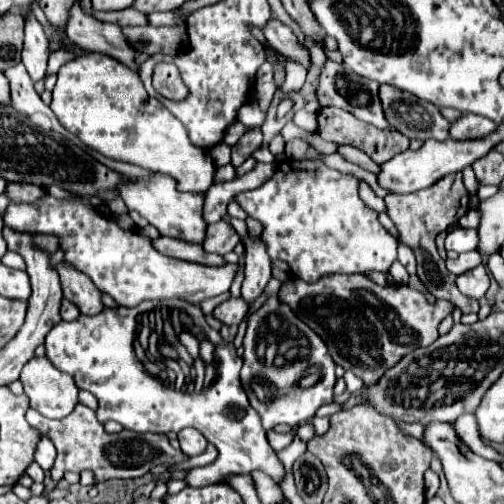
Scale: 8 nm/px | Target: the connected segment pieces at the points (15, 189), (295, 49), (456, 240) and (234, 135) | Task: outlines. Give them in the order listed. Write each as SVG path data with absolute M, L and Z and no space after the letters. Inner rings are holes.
M9 184L5 188L5 196L11 202L31 202L43 196L43 188L33 186L33 184Z
M269 18L269 22L263 26L263 34L277 52L281 52L283 56L293 58L293 60L301 62L305 68L309 68L309 52L305 46L299 46L299 42L289 26L279 22L277 18Z
M453 228L449 230L447 238L445 238L445 248L447 250L455 250L455 252L467 252L467 250L475 250L479 242L477 230L467 230L467 228Z
M236 121L231 126L229 126L223 140L228 145L233 146L238 142L238 140L247 130L248 128L246 126L244 126L239 121Z

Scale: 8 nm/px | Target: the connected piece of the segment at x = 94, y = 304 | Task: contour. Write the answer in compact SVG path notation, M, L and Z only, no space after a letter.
M63 262L57 266L57 272L61 278L65 300L73 302L81 310L81 314L95 316L103 310L101 292L95 288L95 284L91 284L91 280L87 280L87 276L79 276L73 268L67 268L67 264Z

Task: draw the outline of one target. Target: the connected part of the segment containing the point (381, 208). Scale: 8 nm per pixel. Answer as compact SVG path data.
M361 180L359 185L360 198L369 206L371 209L378 213L386 212L386 205L382 198L379 198L368 186L367 183Z

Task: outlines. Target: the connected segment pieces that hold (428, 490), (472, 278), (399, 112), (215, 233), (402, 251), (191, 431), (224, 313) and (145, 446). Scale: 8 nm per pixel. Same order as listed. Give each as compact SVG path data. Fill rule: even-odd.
M428 469L424 474L426 500L433 497L439 489L440 480L438 474Z
M481 264L481 266L477 266L477 268L473 268L473 270L463 272L461 276L457 276L457 286L459 286L459 290L463 294L479 300L487 292L487 288L489 288L489 280L491 280L489 272Z
M387 84L379 86L379 98L389 126L397 132L417 140L447 140L447 128L451 122L441 116L435 104Z
M215 222L207 226L207 234L203 240L203 248L205 252L215 252L225 256L227 252L231 252L239 242L239 234L233 230L233 226L229 222Z
M399 244L399 258L397 260L407 268L409 274L415 274L415 254L413 254L413 250L409 246Z
M183 428L179 432L179 442L181 442L181 450L187 456L203 454L205 452L205 446L207 446L207 440L203 440L203 434L201 432L195 432L195 428Z
M229 298L229 300L221 302L213 310L213 316L217 320L221 320L223 324L239 324L245 318L247 308L249 308L249 304L245 300L241 300L241 298Z
M77 404L71 416L63 420L49 420L35 410L29 410L27 422L33 428L41 430L41 434L47 436L57 450L57 460L55 466L51 468L51 476L63 476L65 472L93 470L97 482L105 482L111 478L141 478L157 464L179 466L189 460L187 456L183 456L181 450L171 448L165 434L153 434L153 432L139 434L131 430L123 430L121 434L107 434L105 428L95 420L95 412L83 404Z

